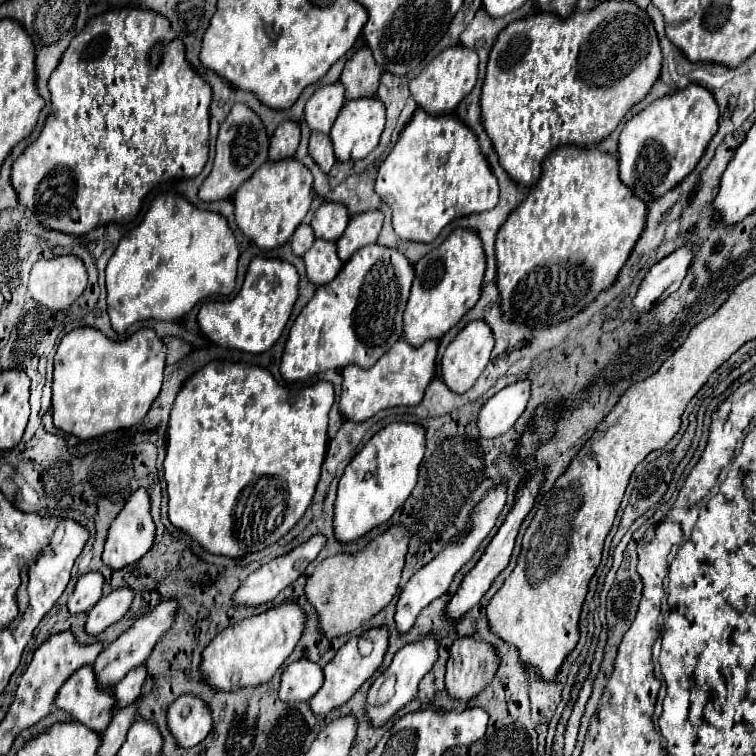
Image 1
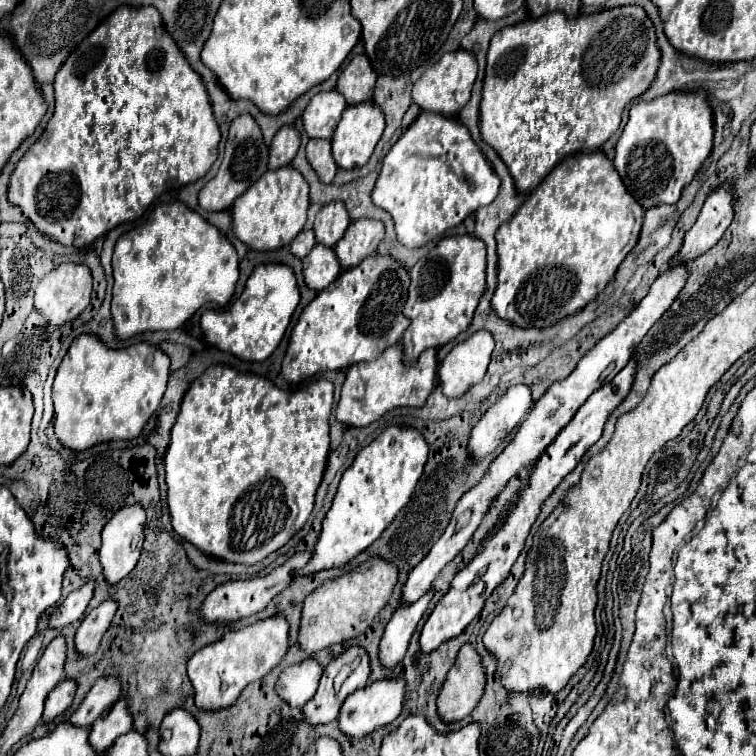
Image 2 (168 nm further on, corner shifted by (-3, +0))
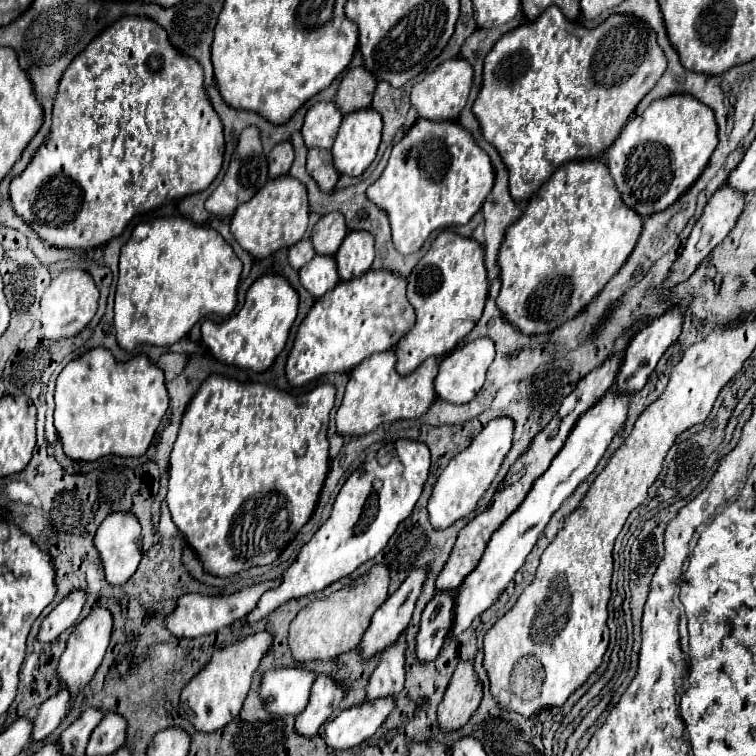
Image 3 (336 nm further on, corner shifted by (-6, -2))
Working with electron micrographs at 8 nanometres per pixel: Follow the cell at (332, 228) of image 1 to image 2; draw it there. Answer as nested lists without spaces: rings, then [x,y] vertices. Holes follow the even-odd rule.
[[[331,201],[315,217],[313,231],[315,231],[317,243],[323,243],[327,247],[335,247],[335,243],[343,237],[349,223],[351,223],[351,217],[345,209],[345,203],[343,201]]]

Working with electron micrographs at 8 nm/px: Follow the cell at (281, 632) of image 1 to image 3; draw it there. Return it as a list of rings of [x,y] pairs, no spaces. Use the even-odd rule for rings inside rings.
[[[262,631],[256,635],[248,635],[228,647],[218,649],[212,655],[210,663],[182,689],[180,709],[182,715],[186,715],[190,723],[196,727],[196,731],[214,733],[238,717],[252,683],[252,673],[258,669],[260,659],[270,649],[270,645],[272,645],[272,637],[268,637],[268,631]]]

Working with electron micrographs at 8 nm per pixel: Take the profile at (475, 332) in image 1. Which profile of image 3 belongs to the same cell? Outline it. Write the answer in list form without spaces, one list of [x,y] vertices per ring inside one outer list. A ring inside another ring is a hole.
[[[476,339],[470,341],[462,347],[456,347],[452,353],[448,353],[438,367],[438,377],[436,377],[436,393],[442,401],[448,403],[470,403],[474,395],[482,389],[486,371],[494,359],[494,343],[490,339]]]

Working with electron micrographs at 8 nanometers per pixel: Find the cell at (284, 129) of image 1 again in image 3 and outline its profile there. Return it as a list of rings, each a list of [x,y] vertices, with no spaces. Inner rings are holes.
[[[290,141],[280,143],[270,151],[268,155],[268,169],[270,169],[270,179],[276,179],[280,175],[286,175],[290,171],[290,165],[294,161],[294,147]]]

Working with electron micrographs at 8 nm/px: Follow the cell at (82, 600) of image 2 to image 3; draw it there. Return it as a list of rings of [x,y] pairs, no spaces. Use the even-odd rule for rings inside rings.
[[[72,591],[70,595],[66,595],[66,599],[62,603],[58,603],[42,621],[40,631],[38,631],[38,641],[40,643],[52,643],[54,639],[58,639],[58,635],[62,631],[66,631],[68,627],[72,627],[84,607],[86,601],[86,593],[84,591]]]

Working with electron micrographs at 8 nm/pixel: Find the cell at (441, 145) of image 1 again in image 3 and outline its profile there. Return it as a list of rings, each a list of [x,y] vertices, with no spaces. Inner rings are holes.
[[[418,119],[402,137],[402,141],[394,145],[384,173],[376,183],[368,187],[368,199],[374,201],[374,205],[388,215],[394,247],[402,255],[410,255],[424,245],[424,241],[430,237],[432,231],[466,225],[486,201],[488,193],[492,191],[492,185],[494,185],[494,171],[490,157],[474,143],[470,131],[460,127],[460,123],[456,121]]]

